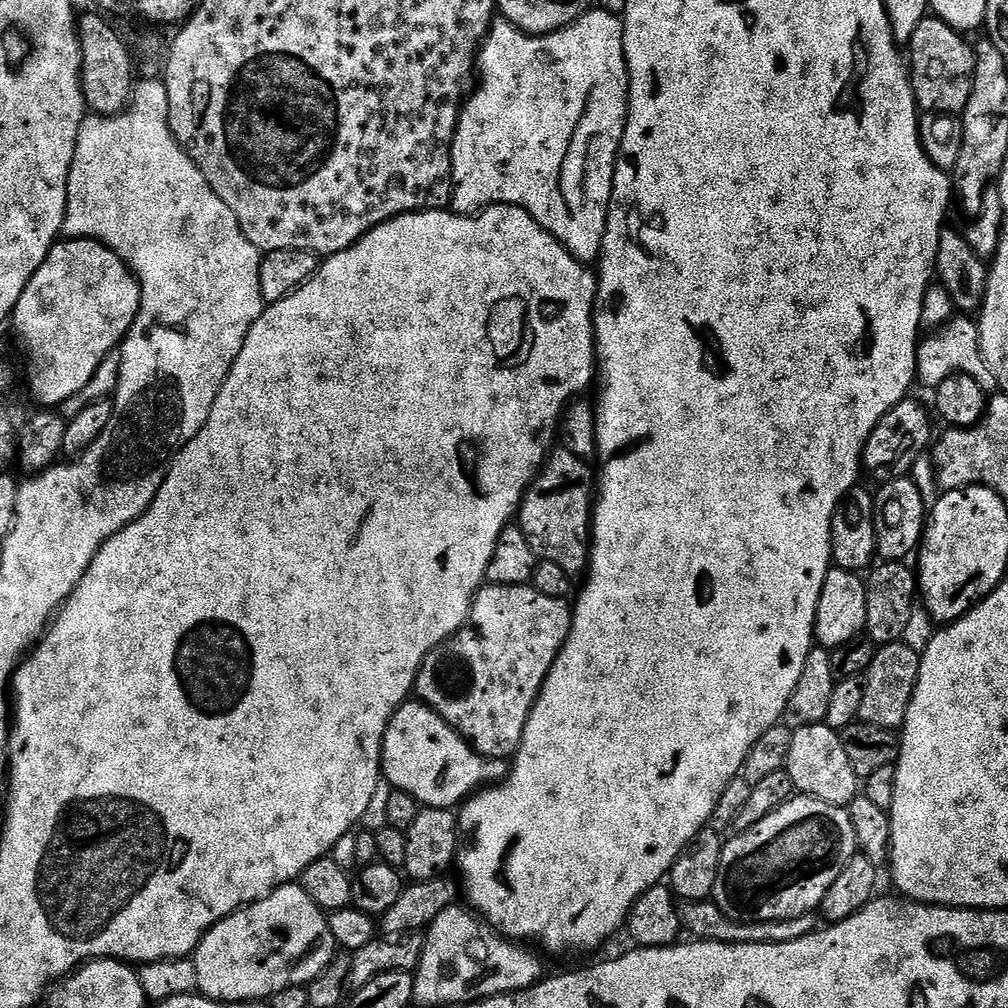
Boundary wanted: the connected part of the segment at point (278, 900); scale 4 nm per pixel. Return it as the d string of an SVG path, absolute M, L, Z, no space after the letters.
M296 882L282 885L258 903L250 904L218 922L209 932L204 933L194 953L199 991L209 1000L218 1000L224 1006L244 1004L247 1000L267 1001L278 994L278 990L286 990L290 986L307 986L326 972L337 956L338 945L328 925L328 916Z

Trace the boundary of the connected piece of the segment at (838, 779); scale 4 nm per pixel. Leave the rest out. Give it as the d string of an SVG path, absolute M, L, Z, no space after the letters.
M815 724L793 731L790 742L790 758L787 772L794 782L796 792L802 796L813 796L827 804L847 808L858 795L858 777L850 758L846 758L846 746L842 746L840 733L827 724Z

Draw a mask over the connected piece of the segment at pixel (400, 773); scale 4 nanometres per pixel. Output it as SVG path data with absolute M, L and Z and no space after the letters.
M423 702L412 703L401 704L390 718L380 755L383 779L387 783L389 780L395 791L410 794L425 808L455 809L485 783L483 780L487 776L492 782L503 781L505 761L489 760L486 763L484 757L479 756L434 709Z

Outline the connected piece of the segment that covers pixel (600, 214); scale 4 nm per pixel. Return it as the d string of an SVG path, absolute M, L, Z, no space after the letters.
M589 10L572 24L550 32L546 36L530 36L500 18L488 29L488 37L480 45L478 57L478 83L476 93L465 99L460 109L460 121L452 143L452 203L451 211L461 216L479 213L493 204L513 204L524 208L532 215L534 222L542 226L557 240L571 256L581 262L596 262L600 259L604 231L608 221L608 207L612 201L612 183L616 173L616 155L624 137L628 121L628 63L624 53L624 25L621 17L612 12Z

